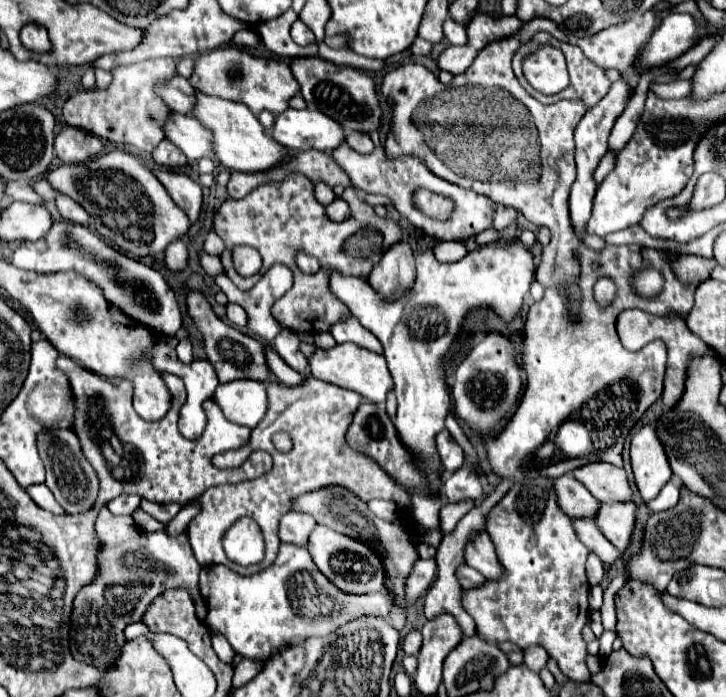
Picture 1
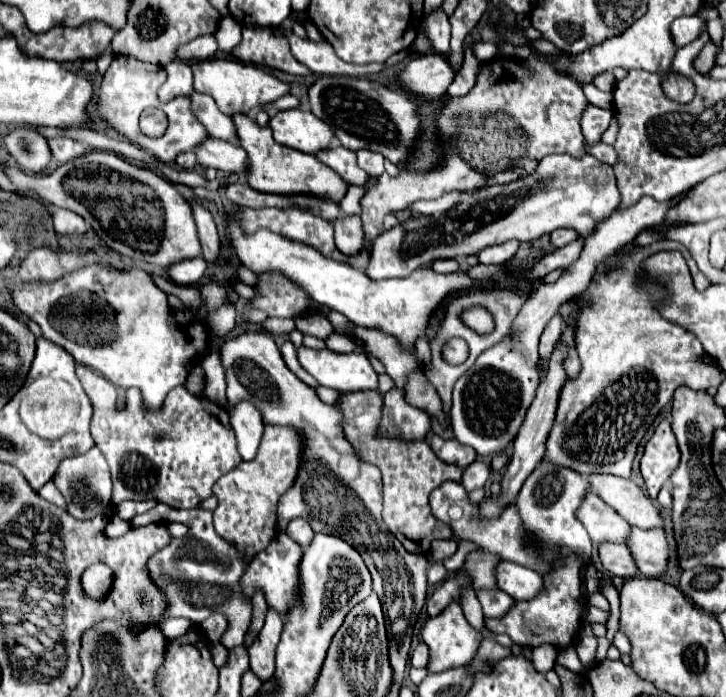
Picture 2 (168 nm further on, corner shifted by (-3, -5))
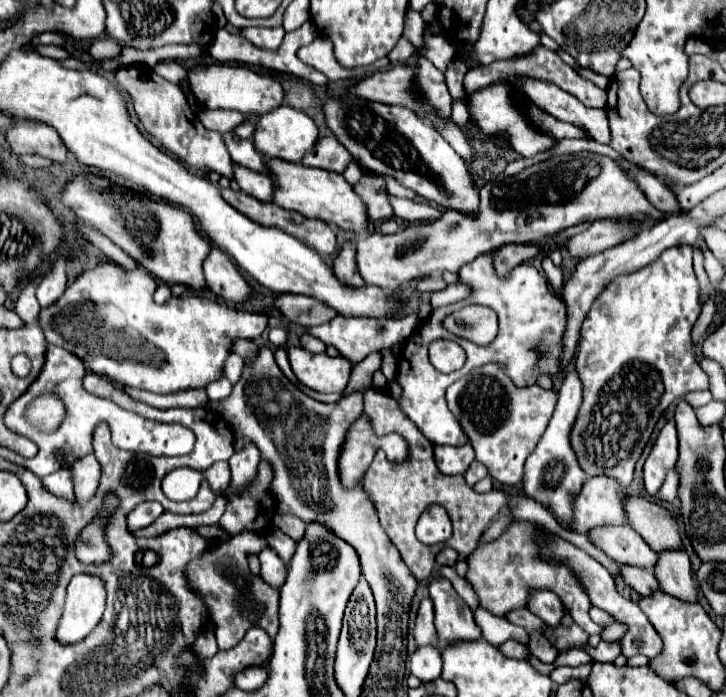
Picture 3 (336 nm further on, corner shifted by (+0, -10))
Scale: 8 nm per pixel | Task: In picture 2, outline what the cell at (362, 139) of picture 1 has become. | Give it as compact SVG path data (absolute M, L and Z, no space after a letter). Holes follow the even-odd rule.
M367 149L357 151L357 163L371 177L377 177L377 175L381 175L385 171L383 169L383 157L379 153L373 153L373 151L367 151Z

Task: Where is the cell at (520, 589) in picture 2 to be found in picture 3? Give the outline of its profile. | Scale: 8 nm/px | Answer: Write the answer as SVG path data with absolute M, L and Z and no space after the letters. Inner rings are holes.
M536 590L536 594L530 598L528 608L536 616L540 616L548 626L558 626L566 612L562 602L556 598L556 594L548 592L548 590Z

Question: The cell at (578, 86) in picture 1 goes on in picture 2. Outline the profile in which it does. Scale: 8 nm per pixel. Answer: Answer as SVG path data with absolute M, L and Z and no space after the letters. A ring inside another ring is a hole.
M605 71L605 73L595 75L591 83L593 83L597 89L601 89L601 91L613 91L613 85L617 83L617 79L615 79L615 75L613 75L611 71Z

